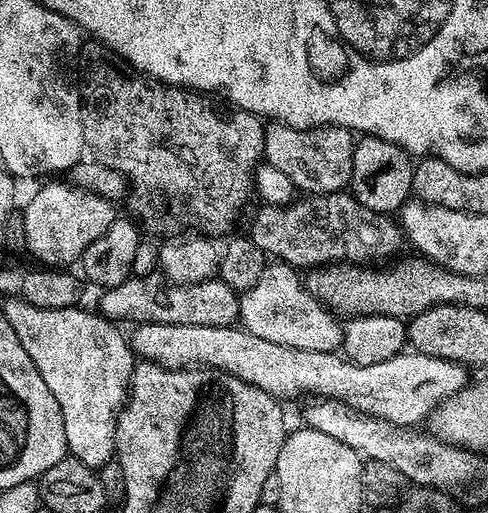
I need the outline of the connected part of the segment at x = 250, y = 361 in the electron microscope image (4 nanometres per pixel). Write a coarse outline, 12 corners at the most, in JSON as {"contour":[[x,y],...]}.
{"contour":[[137,324],[134,357],[222,368],[278,398],[420,425],[466,365],[402,350],[359,366],[240,326]]}

